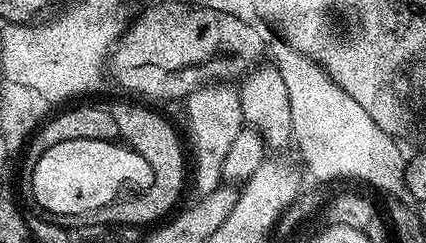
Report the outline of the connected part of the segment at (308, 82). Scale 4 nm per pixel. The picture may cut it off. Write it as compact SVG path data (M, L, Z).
M282 48L276 65L288 88L288 104L292 104L293 141L296 146L298 142L302 153L301 165L310 169L314 180L327 184L333 178L355 178L383 190L387 196L405 195L407 155L394 143L397 142L395 135L384 132L309 56Z

